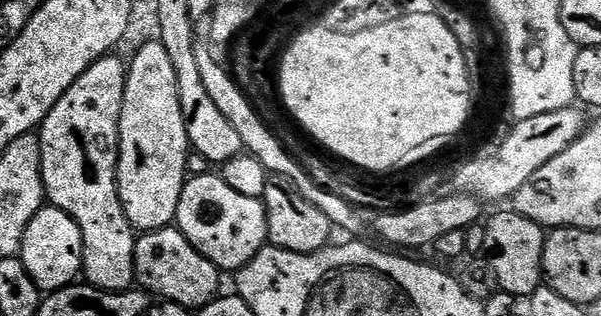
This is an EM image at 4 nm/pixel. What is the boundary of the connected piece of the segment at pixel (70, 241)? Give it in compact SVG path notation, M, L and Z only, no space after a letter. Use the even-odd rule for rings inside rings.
M47 203L29 219L29 227L25 227L25 239L19 248L19 260L25 263L25 271L37 283L40 294L56 293L67 285L74 285L80 280L83 271L83 240L81 227L73 223L65 211Z

